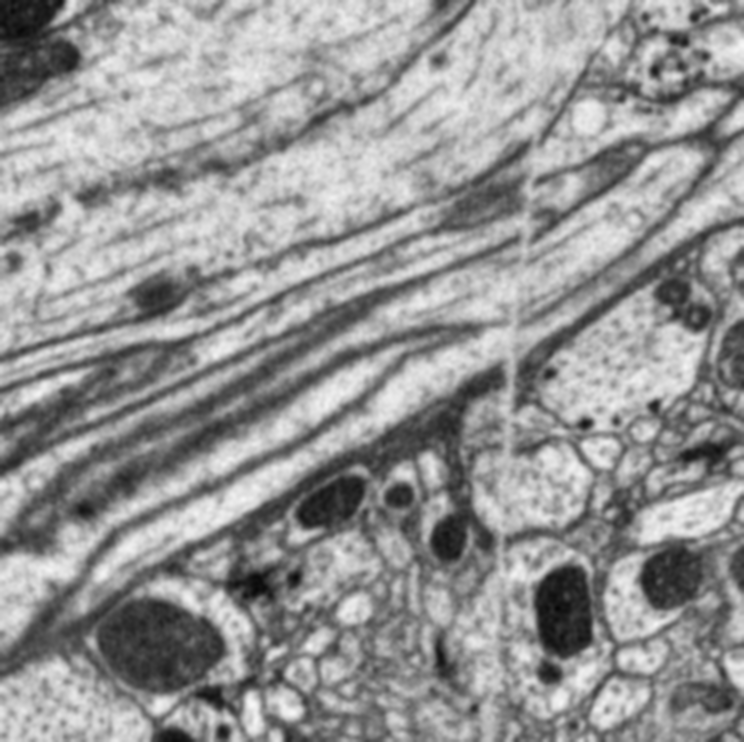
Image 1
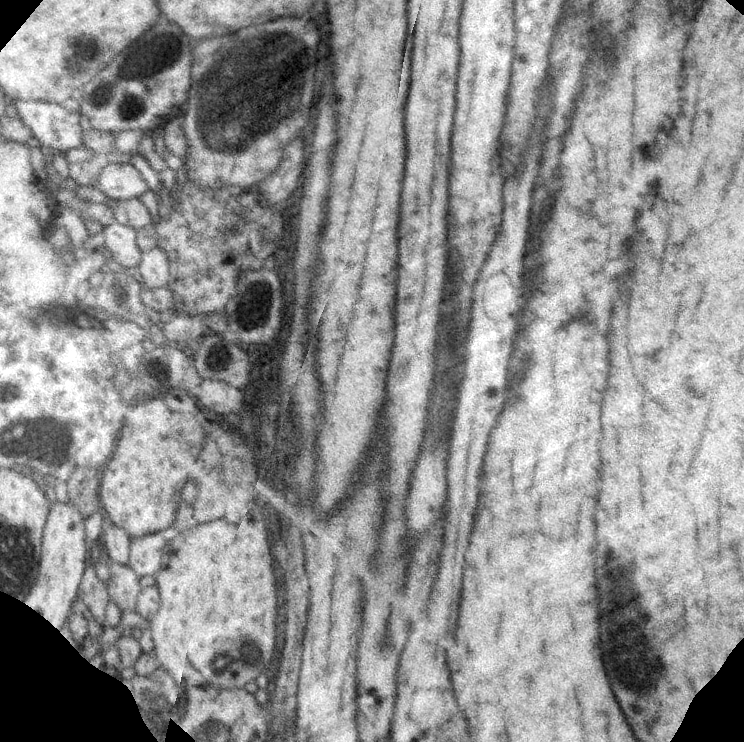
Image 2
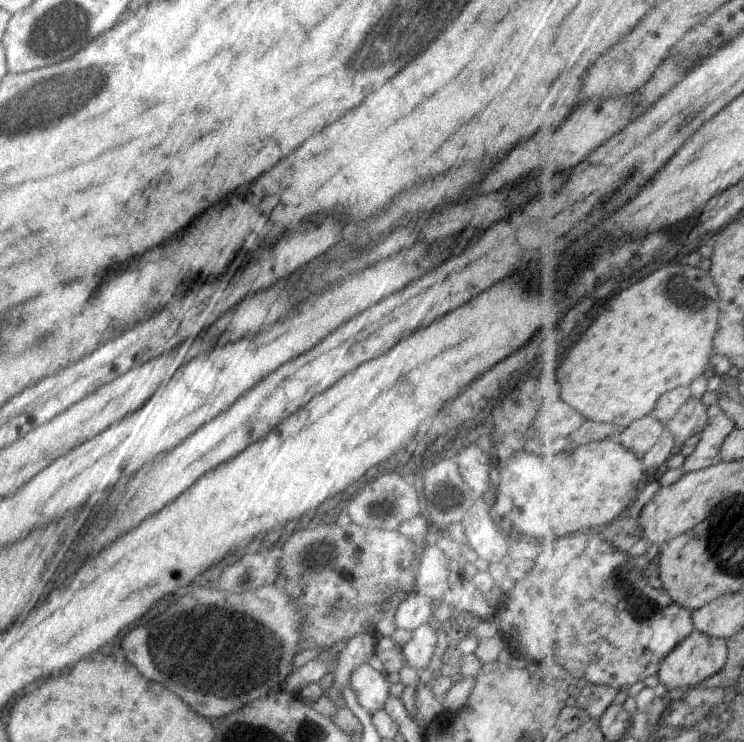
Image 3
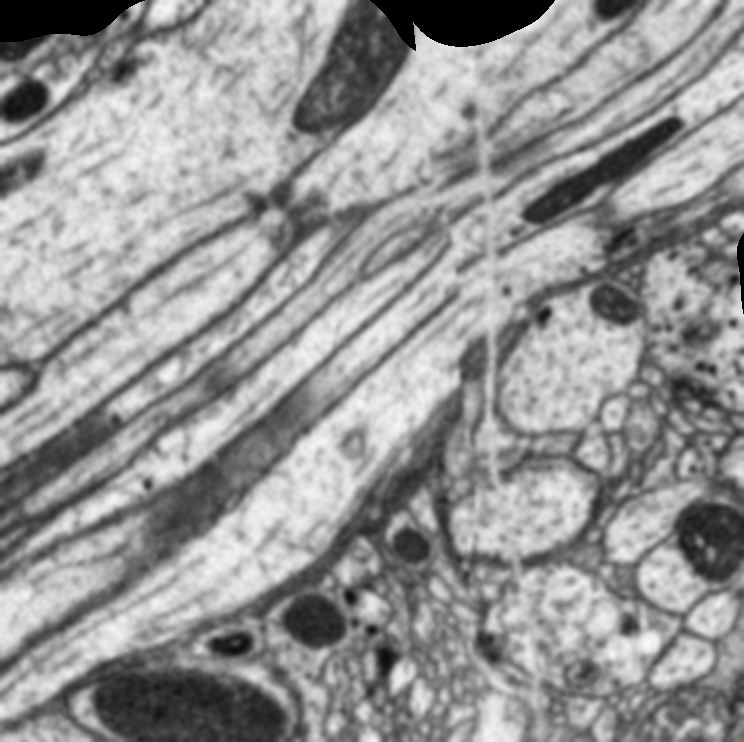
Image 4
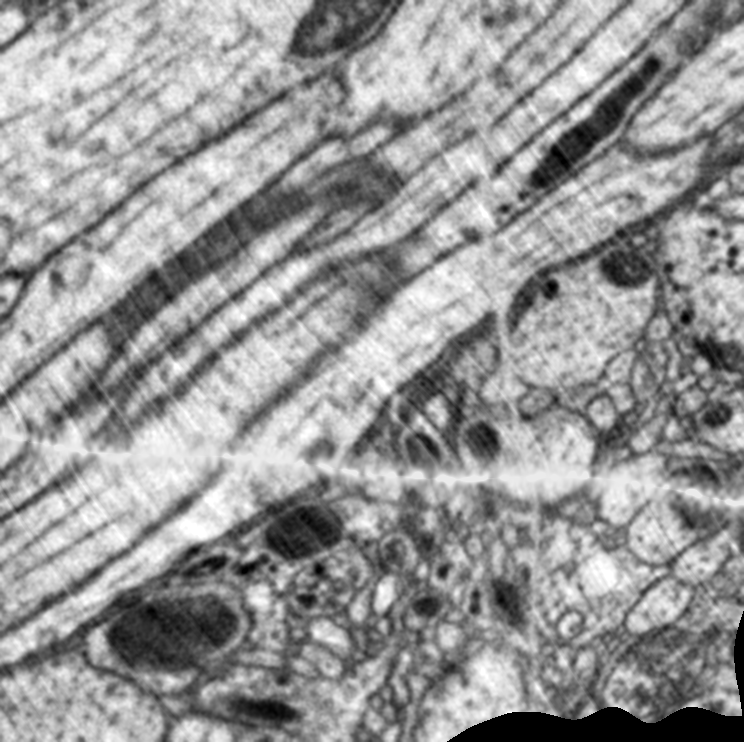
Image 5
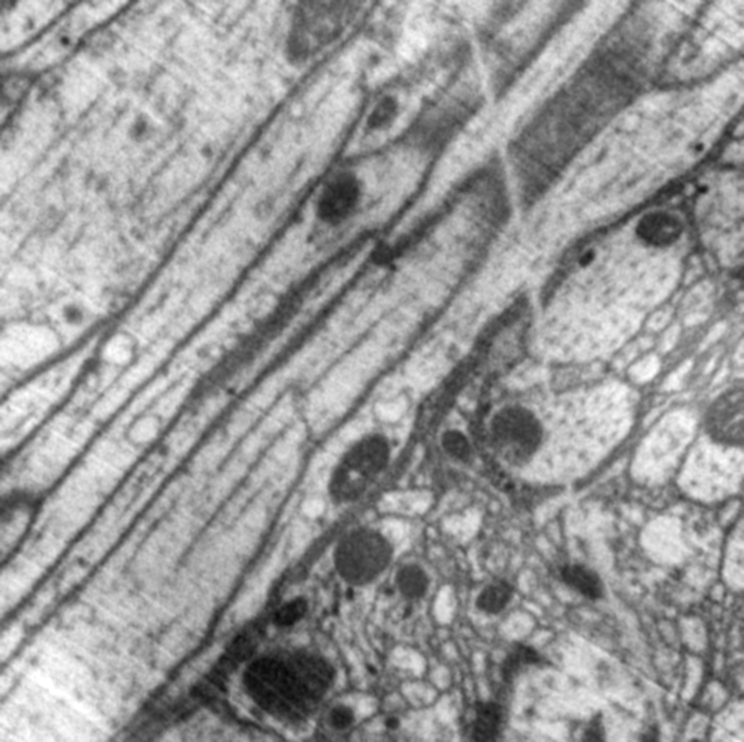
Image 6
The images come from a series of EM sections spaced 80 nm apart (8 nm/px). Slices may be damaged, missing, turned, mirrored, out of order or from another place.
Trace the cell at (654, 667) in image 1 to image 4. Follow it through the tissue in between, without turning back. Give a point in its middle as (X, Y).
(714, 618)

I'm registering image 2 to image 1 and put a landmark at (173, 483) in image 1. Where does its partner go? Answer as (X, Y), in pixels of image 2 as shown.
(354, 215)

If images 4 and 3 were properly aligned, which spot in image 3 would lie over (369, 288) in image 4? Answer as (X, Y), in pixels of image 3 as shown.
(401, 263)

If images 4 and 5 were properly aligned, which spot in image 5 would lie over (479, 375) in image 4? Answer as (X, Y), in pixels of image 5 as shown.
(491, 341)

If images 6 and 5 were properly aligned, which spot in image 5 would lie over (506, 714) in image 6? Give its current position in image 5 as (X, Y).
(413, 712)

